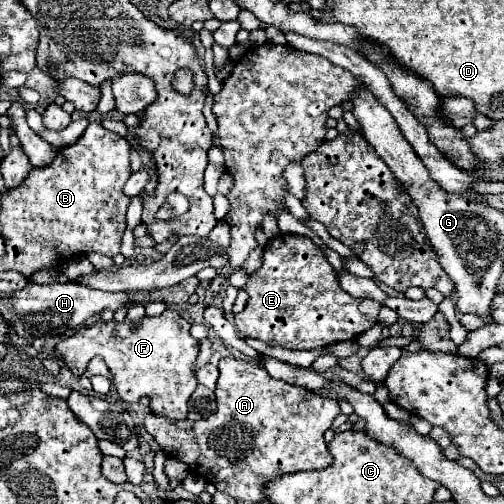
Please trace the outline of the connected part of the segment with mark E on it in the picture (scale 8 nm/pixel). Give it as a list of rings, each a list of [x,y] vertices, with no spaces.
[[[282,233],[264,249],[262,267],[244,285],[250,299],[234,323],[242,337],[258,339],[272,347],[316,349],[336,341],[356,339],[378,323],[380,303],[356,299],[340,285],[336,271],[306,235]]]

